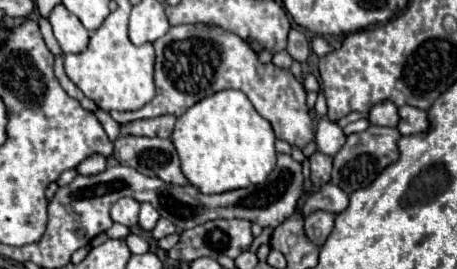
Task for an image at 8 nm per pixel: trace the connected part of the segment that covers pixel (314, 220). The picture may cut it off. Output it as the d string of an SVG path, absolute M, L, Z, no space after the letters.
M317 211L309 217L305 217L305 235L309 237L309 241L317 247L321 247L325 243L325 239L329 237L331 229L333 229L333 221L335 215L327 213L327 211Z

